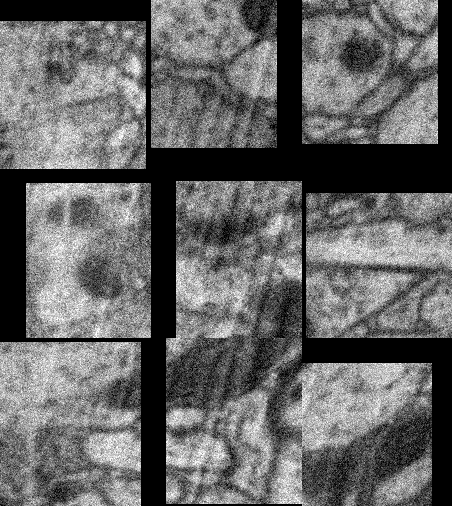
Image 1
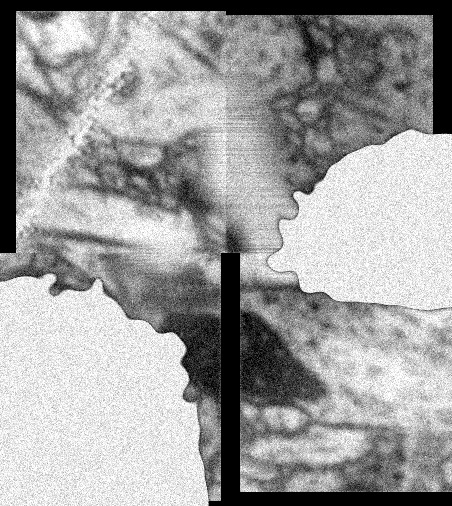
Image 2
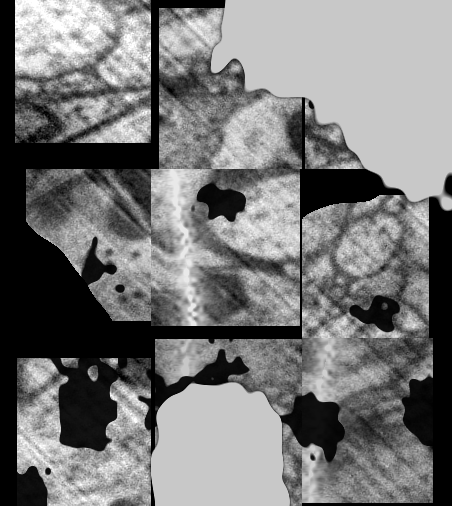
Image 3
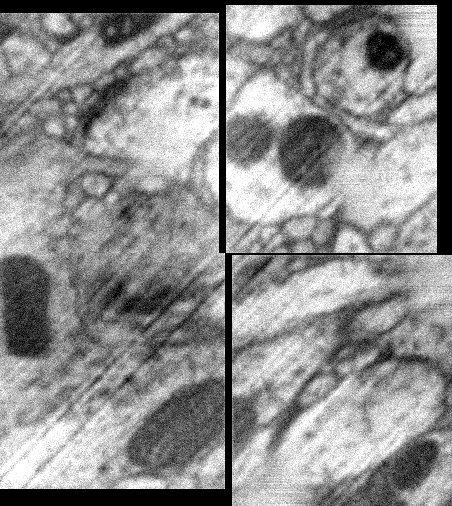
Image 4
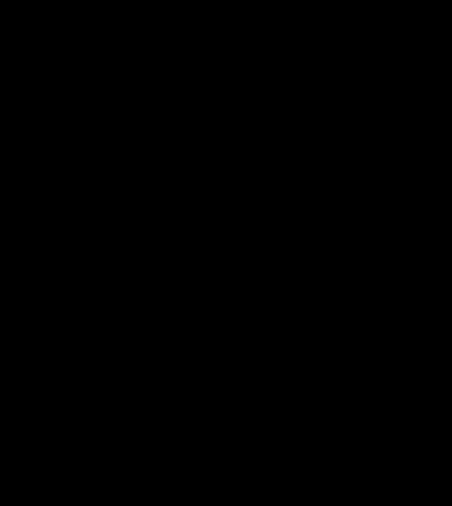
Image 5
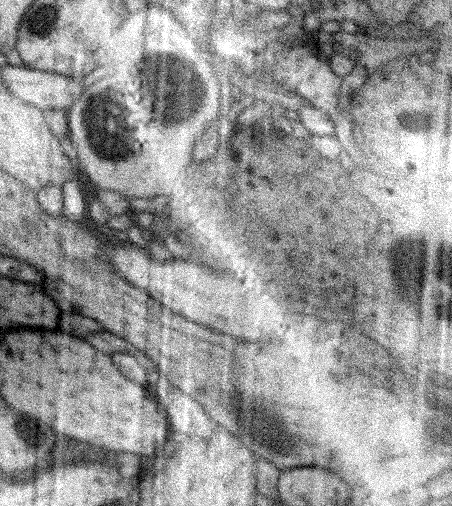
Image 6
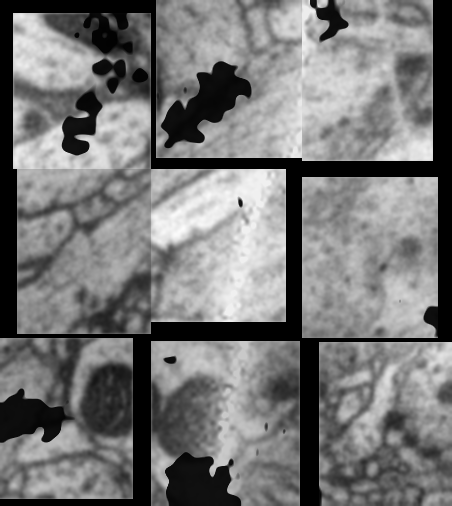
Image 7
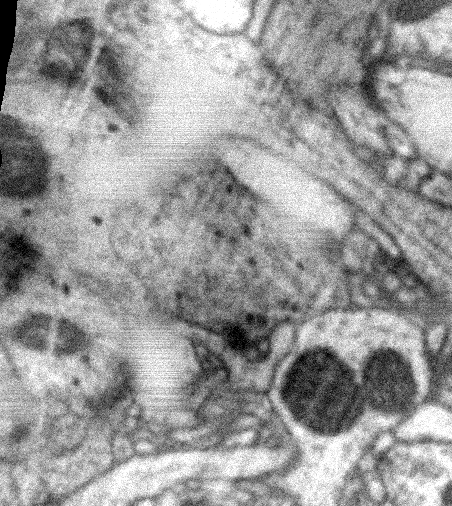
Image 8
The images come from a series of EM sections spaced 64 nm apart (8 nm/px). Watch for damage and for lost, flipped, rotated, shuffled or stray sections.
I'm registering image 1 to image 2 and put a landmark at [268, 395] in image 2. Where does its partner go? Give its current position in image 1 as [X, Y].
[201, 399]

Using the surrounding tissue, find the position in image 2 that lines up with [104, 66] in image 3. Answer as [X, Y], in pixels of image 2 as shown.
[18, 261]

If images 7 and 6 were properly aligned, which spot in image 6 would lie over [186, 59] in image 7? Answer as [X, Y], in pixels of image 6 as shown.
[195, 456]

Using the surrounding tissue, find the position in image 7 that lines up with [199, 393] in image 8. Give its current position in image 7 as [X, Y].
[332, 446]

